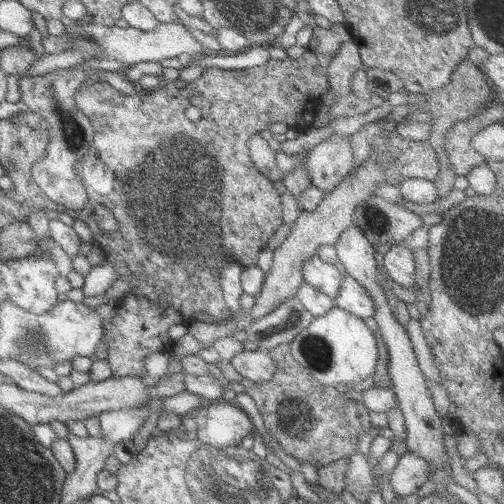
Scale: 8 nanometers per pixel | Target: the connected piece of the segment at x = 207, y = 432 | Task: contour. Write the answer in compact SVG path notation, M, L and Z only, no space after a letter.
M223 400L205 403L193 417L198 424L197 438L216 449L240 446L242 438L255 430L239 406Z

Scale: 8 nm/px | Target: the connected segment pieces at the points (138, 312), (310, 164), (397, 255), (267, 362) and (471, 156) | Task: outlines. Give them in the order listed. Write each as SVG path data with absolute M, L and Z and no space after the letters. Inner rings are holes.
M332 23L329 29L318 26L313 29L313 39L303 55L296 59L270 59L256 68L260 74L208 67L192 82L187 83L179 78L175 81L163 80L162 85L145 95L140 92L132 96L120 94L104 81L82 85L77 90L76 106L90 119L95 130L90 150L75 164L75 171L82 180L88 199L82 212L87 217L94 212L95 206L104 206L113 213L121 228L119 232L104 233L102 230L96 232L94 224L88 224L92 233L97 234L93 236L95 247L87 255L88 259L93 266L111 263L120 281L132 277L132 274L142 274L137 285L118 300L118 312L114 318L103 324L101 341L108 344L107 360L111 370L134 370L112 372L112 377L146 379L147 356L155 352L173 353L173 341L168 335L172 325L188 327L196 323L202 314L210 316L217 323L231 317L232 311L227 307L222 287L219 286L219 270L230 259L243 268L255 267L258 255L267 249L269 240L284 223L281 195L273 182L252 164L248 140L276 122L284 122L288 127L311 126L321 106L322 93L329 90L328 65L341 44L352 41L353 36L344 24ZM188 106L196 106L202 112L196 122L186 118ZM192 275L200 279L198 286L190 281Z
M349 136L328 138L306 152L305 165L310 184L324 194L332 192L354 166L354 152Z
M402 244L390 246L390 250L384 255L383 268L392 284L399 287L413 287L415 282L413 249L409 250Z
M268 350L245 351L229 362L243 379L256 384L270 380L276 368Z
M478 119L457 122L445 136L445 149L451 167L458 176L486 162L485 156L473 145L473 138L485 127Z

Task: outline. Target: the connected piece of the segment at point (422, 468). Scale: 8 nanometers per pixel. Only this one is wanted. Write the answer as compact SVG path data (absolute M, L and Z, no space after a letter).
M403 454L389 476L392 492L405 497L420 490L425 482L431 480L431 466L417 454Z

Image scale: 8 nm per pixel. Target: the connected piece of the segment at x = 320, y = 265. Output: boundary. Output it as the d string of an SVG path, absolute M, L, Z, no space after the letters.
M316 255L306 261L302 267L304 283L314 286L316 290L333 299L338 296L342 276L343 274L339 272L336 266L326 264Z

